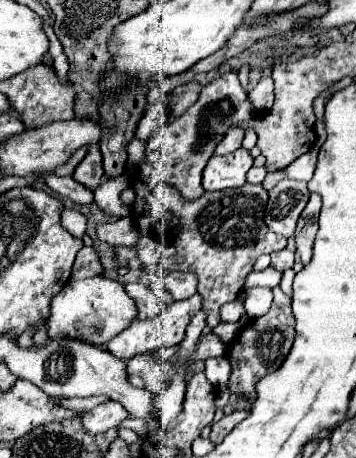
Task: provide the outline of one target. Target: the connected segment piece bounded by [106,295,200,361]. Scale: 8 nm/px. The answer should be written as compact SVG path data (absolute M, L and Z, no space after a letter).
M192 295L190 299L184 301L174 301L170 307L166 307L156 319L146 319L146 321L138 321L136 325L132 325L132 329L126 329L124 333L120 333L120 337L114 337L108 343L108 353L112 353L114 357L128 361L136 355L142 353L150 353L150 351L158 351L158 349L166 349L166 347L174 347L184 339L184 331L186 325L190 323L190 319L200 311L200 297Z

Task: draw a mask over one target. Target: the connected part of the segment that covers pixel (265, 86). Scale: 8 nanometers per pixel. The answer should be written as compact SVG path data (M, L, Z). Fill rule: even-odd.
M263 77L259 83L248 92L248 99L256 111L268 111L274 103L274 81L271 77Z

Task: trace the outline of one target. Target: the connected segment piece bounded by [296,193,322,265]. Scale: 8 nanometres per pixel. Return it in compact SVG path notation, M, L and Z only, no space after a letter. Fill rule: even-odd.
M312 193L308 205L304 207L300 219L298 219L298 227L296 227L296 247L300 253L302 263L306 265L312 257L312 243L314 243L314 235L318 229L318 213L320 213L320 195Z

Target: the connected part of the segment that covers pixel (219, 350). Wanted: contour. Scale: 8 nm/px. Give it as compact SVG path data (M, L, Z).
M206 333L194 351L194 359L204 361L208 357L222 357L222 353L224 353L224 343L220 341L220 337L216 337L214 333Z

